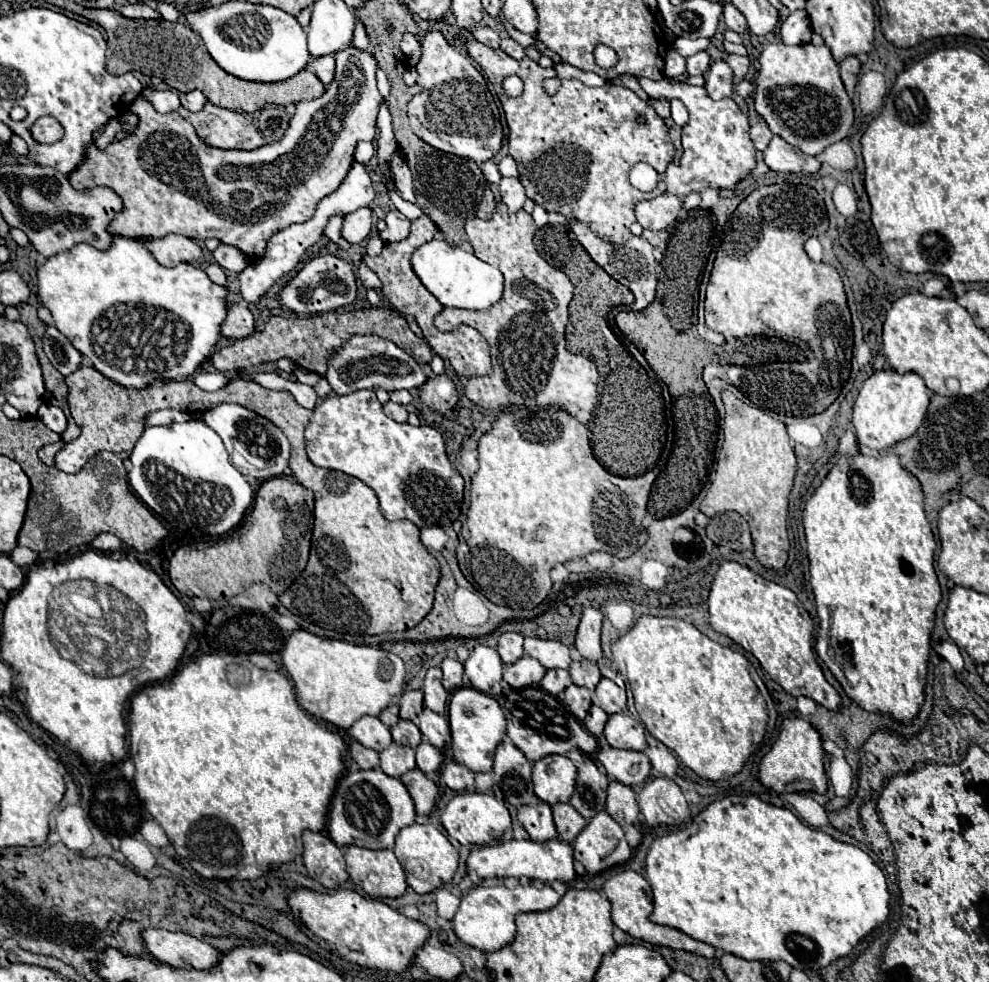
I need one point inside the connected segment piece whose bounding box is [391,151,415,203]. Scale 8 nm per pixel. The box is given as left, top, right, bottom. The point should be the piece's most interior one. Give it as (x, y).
(401, 174)

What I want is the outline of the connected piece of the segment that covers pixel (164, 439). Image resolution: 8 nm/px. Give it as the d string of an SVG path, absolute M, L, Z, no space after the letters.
M201 421L145 427L129 461L129 485L139 499L169 525L187 531L197 541L199 535L217 537L231 531L253 501L253 489L229 463L221 437Z

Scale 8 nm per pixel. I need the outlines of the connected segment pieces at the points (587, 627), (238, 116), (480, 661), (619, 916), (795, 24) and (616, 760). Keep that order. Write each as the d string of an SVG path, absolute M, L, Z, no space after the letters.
M589 607L583 611L579 627L577 627L575 649L579 651L581 657L585 657L589 661L599 661L603 657L601 643L599 643L601 621L603 621L603 613L599 609Z
M205 103L199 113L191 113L185 107L179 107L179 115L187 119L195 127L197 135L211 147L259 149L265 145L261 133L243 113Z
M475 645L473 653L465 661L465 675L469 683L491 697L501 695L501 671L503 663L493 647Z
M621 871L617 875L613 875L605 885L603 885L603 893L607 895L607 899L611 901L613 909L611 909L611 919L613 923L623 929L625 933L629 933L631 937L637 937L641 941L647 941L651 945L665 945L665 947L671 947L671 949L683 949L683 951L689 951L689 953L697 953L701 957L715 957L715 947L703 943L703 941L697 941L697 939L691 939L689 935L685 935L683 931L679 929L673 929L673 927L665 927L665 925L657 925L653 921L649 921L649 915L653 911L653 891L649 887L649 881L637 873L637 871Z
M793 11L789 17L781 23L781 41L785 45L803 45L811 41L811 27L809 17L805 11Z
M599 747L595 759L605 767L607 775L623 785L643 785L651 773L651 763L645 753Z

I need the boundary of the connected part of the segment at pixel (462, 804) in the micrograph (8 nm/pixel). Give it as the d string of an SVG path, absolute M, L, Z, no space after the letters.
M461 793L447 803L441 815L441 823L449 837L458 840L462 845L493 845L501 841L501 837L511 829L511 815L505 803L497 801L493 795Z

